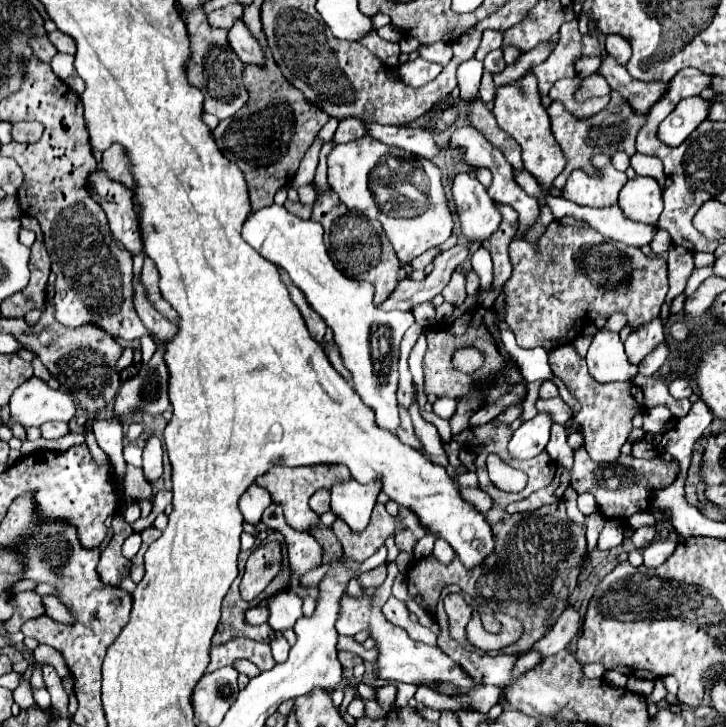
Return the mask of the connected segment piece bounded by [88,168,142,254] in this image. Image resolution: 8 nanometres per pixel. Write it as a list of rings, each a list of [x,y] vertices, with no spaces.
[[[96,168],[90,174],[88,188],[106,212],[114,238],[120,240],[130,254],[138,254],[142,250],[142,240],[132,190],[124,188],[120,182],[114,182],[102,168]]]

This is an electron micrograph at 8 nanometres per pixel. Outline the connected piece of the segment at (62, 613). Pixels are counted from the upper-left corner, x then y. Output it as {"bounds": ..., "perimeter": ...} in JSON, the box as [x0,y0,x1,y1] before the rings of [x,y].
{"bounds":[42,596,74,622],"perimeter":[[[42,596],[42,604],[44,604],[46,614],[52,616],[52,618],[56,618],[58,622],[74,622],[72,616],[68,614],[68,610],[54,596]]]}

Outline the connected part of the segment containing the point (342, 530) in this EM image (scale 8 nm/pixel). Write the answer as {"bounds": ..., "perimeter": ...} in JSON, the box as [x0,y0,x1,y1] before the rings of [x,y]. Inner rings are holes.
{"bounds":[332,504,400,562],"perimeter":[[[376,504],[370,522],[362,532],[352,532],[342,518],[336,518],[332,530],[338,536],[340,544],[344,546],[344,556],[354,562],[364,562],[386,542],[388,536],[396,534],[398,524],[400,516],[390,516],[384,504]]]}

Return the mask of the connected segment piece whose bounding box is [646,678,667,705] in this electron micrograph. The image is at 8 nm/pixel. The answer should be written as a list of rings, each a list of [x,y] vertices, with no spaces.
[[[657,678],[654,680],[654,682],[655,686],[653,692],[649,697],[646,698],[646,701],[648,704],[651,702],[657,705],[662,699],[665,698],[667,695],[667,690],[662,678]]]

